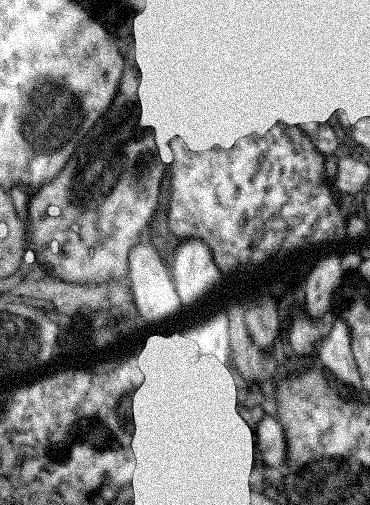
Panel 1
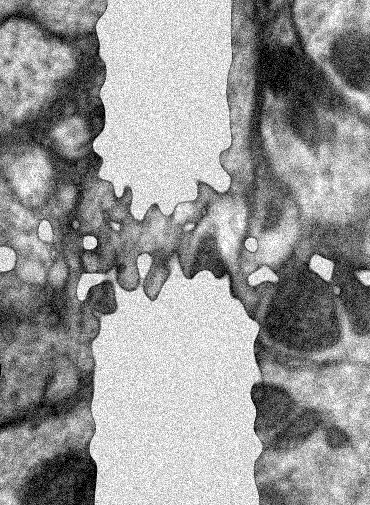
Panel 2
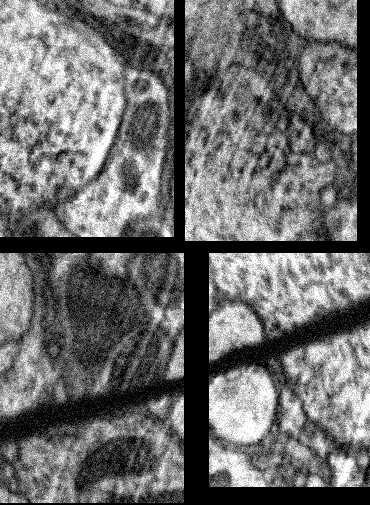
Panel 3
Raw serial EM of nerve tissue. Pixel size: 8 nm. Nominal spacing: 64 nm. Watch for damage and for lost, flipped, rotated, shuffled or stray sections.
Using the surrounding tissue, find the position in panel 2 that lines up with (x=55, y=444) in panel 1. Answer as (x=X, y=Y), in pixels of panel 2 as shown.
(x=343, y=429)

